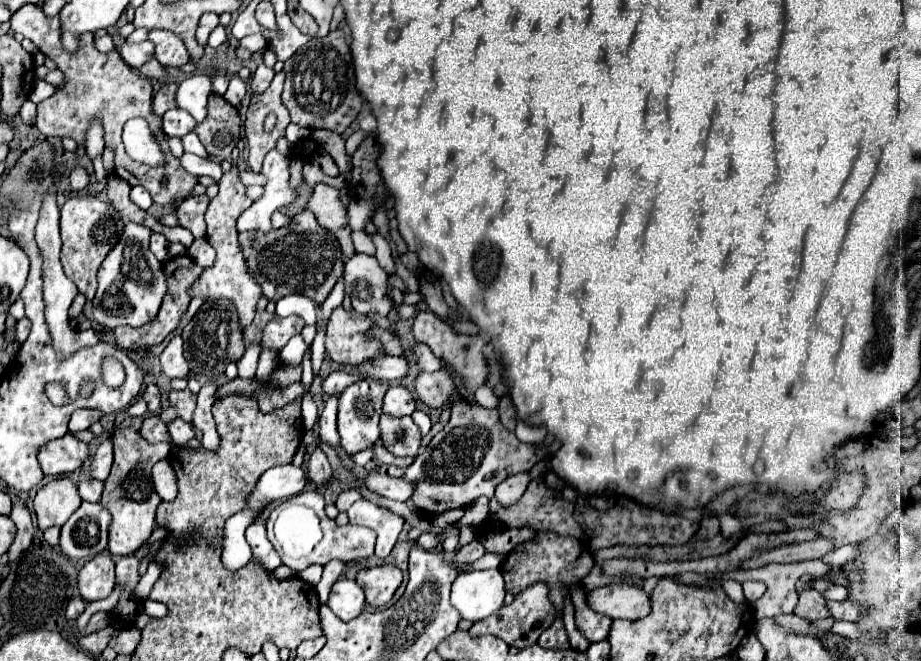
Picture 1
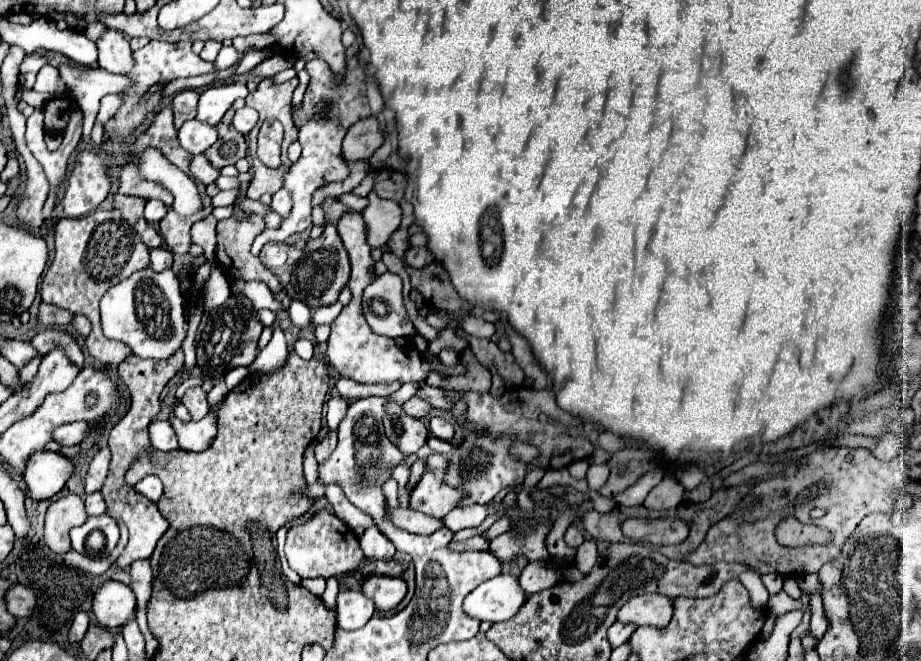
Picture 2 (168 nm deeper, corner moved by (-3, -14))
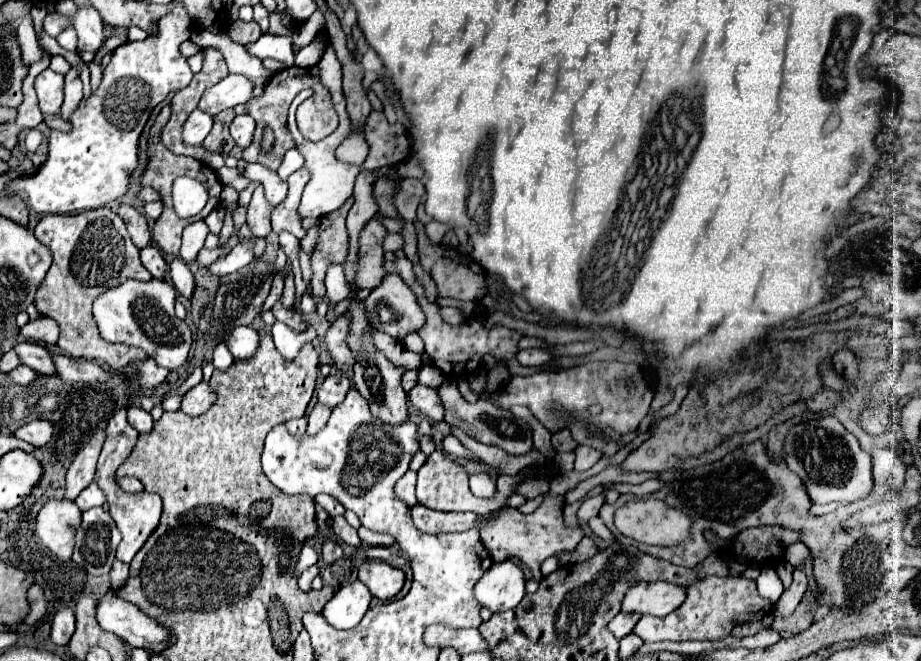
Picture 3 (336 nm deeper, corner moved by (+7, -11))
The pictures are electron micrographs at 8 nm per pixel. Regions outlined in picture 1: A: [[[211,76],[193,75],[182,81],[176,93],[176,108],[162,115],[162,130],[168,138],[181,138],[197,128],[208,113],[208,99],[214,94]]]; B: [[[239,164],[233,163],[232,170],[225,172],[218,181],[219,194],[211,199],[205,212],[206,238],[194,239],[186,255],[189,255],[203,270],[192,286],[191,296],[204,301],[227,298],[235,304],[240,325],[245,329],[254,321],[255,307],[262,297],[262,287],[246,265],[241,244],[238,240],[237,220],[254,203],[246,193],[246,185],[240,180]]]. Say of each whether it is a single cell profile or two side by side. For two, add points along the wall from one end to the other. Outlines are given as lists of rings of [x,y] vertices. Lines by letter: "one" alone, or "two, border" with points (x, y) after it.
A: two, border (176, 108), (179, 107), (186, 110), (198, 122)
B: two, border (206, 238), (206, 241), (215, 252), (215, 260), (211, 266), (204, 270)

